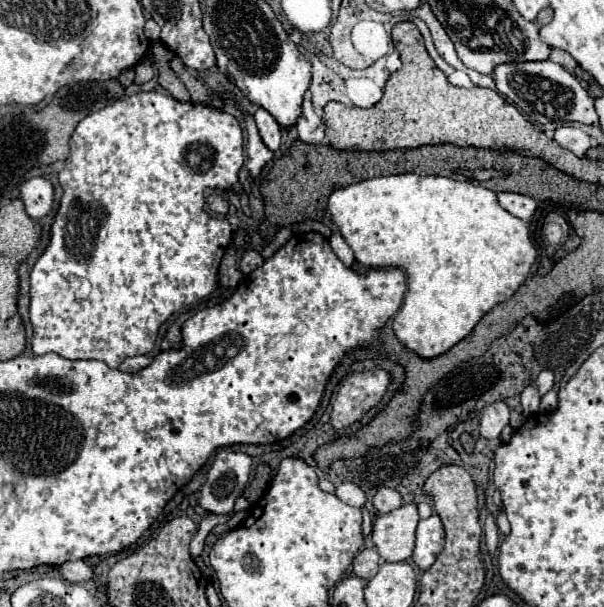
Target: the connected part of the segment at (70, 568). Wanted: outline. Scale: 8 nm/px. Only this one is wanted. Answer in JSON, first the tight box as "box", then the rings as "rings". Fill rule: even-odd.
{"box":[59,561,95,583],"rings":[[[67,561],[61,565],[59,573],[71,583],[85,583],[85,581],[91,581],[95,577],[93,567],[87,565],[85,561]]]}

